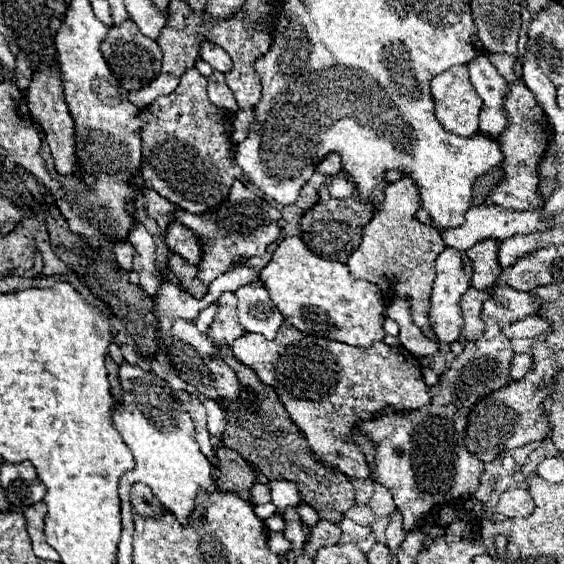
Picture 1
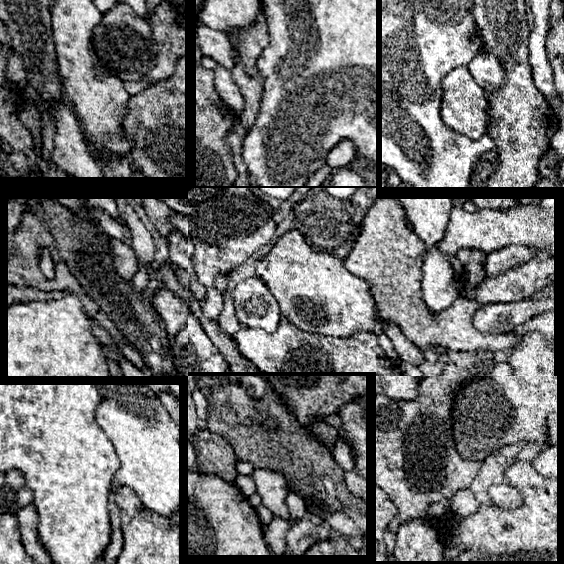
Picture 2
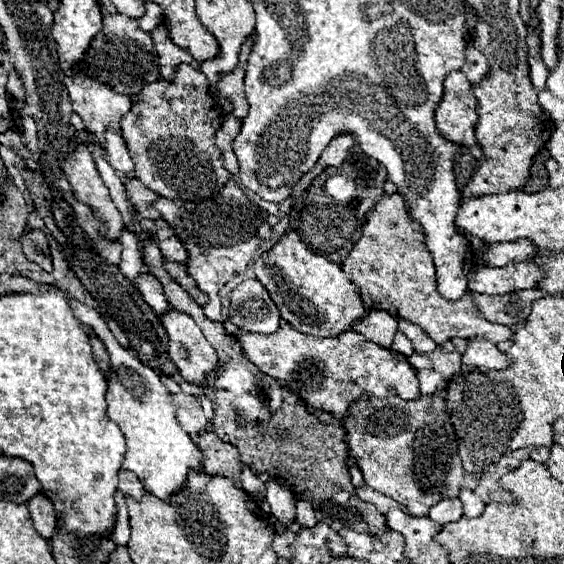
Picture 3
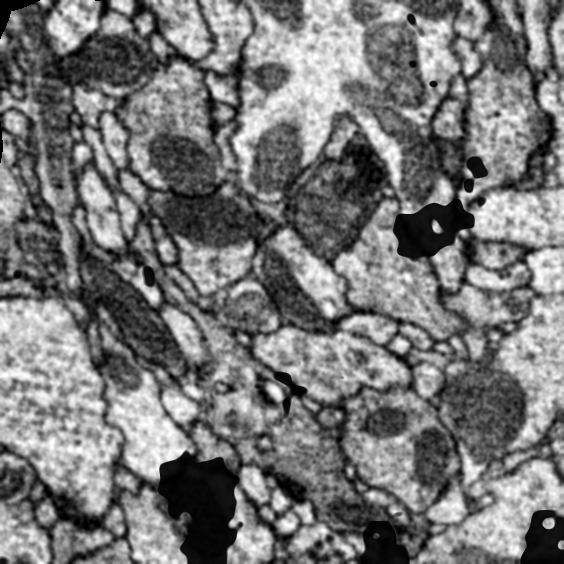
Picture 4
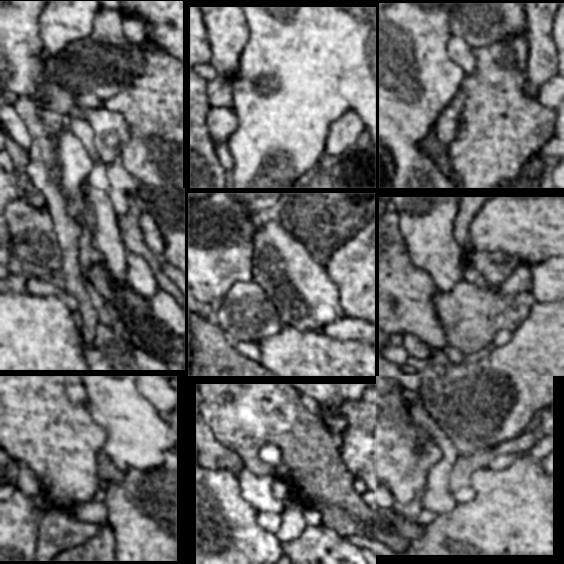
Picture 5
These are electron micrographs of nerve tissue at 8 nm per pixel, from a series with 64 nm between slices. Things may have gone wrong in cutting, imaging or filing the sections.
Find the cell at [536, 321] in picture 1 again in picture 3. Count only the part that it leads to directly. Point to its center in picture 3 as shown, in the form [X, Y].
[395, 273]

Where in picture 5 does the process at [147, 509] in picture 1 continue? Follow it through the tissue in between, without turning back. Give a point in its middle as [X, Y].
[107, 469]

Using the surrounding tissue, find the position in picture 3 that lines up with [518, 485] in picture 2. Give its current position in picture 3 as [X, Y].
[525, 489]

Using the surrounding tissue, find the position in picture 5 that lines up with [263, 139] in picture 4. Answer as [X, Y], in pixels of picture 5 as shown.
[265, 145]

